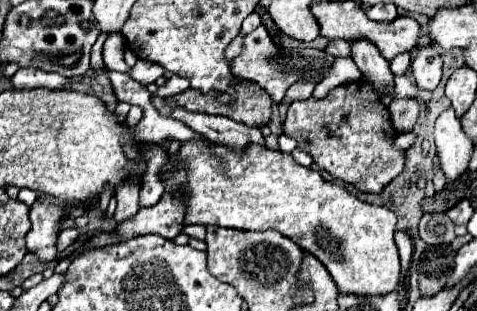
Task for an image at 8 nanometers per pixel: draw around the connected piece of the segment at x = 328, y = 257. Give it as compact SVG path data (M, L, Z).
M194 139L184 141L176 155L166 151L166 157L168 161L158 171L158 179L166 187L170 171L182 169L186 173L186 189L176 193L186 203L188 225L220 225L248 231L276 229L284 237L292 239L300 249L320 259L342 295L388 295L396 289L400 279L400 259L394 243L396 215L390 209L360 201L344 187L324 181L318 171L294 163L292 155L272 151L268 147L246 147L246 151L234 151L220 143Z

